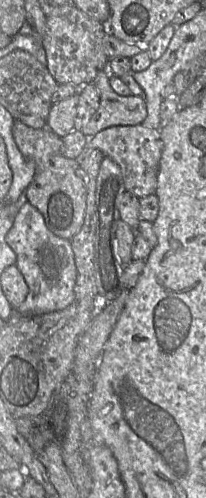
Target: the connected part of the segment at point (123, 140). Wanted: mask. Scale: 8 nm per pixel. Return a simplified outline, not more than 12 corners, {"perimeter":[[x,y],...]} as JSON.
{"perimeter":[[113,126],[88,138],[118,164],[127,191],[155,194],[159,129]]}

